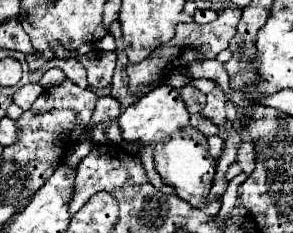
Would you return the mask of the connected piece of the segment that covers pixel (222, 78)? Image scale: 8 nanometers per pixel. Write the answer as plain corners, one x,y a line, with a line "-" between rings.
203,60
203,62
193,62
193,66
187,66
187,72
191,78
211,78
215,80
223,92
229,92
229,74
225,72
223,62
219,60

